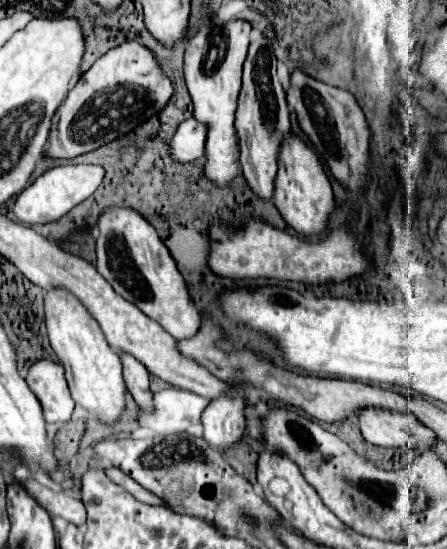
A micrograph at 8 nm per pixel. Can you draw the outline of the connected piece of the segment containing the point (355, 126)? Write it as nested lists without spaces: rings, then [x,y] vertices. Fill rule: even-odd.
[[[294,70],[290,74],[290,88],[286,90],[286,100],[296,110],[300,128],[308,134],[316,152],[324,156],[334,178],[348,188],[362,188],[362,184],[368,180],[366,166],[370,130],[354,96],[342,88],[324,84],[302,70]]]

